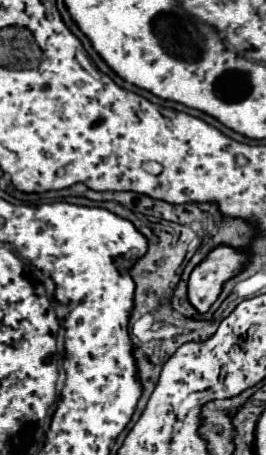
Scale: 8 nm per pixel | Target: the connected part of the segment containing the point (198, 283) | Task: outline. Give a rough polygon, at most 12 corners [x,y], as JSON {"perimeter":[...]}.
{"perimeter":[[228,246],[212,250],[190,274],[188,298],[206,312],[222,284],[246,264]]}

